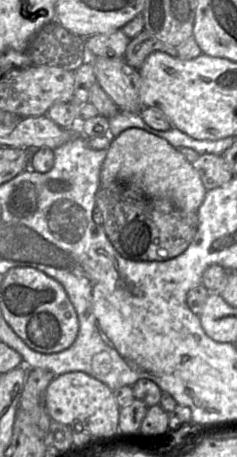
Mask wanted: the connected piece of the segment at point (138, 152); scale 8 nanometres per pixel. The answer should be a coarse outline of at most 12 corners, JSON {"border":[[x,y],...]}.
{"border":[[128,128],[107,148],[100,186],[197,212],[207,192],[167,140]]}

